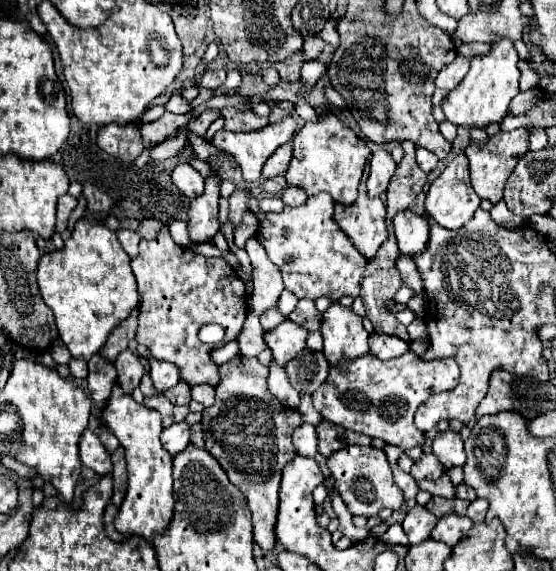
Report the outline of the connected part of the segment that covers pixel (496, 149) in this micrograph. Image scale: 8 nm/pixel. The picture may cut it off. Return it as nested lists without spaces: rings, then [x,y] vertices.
[[[516,128],[510,132],[498,132],[498,134],[490,136],[488,142],[484,142],[484,144],[480,144],[480,142],[468,144],[464,154],[470,160],[472,188],[476,190],[476,194],[480,194],[480,198],[488,198],[492,204],[502,200],[502,190],[504,190],[508,176],[512,174],[518,160],[528,152],[528,134],[530,134],[528,128]]]

